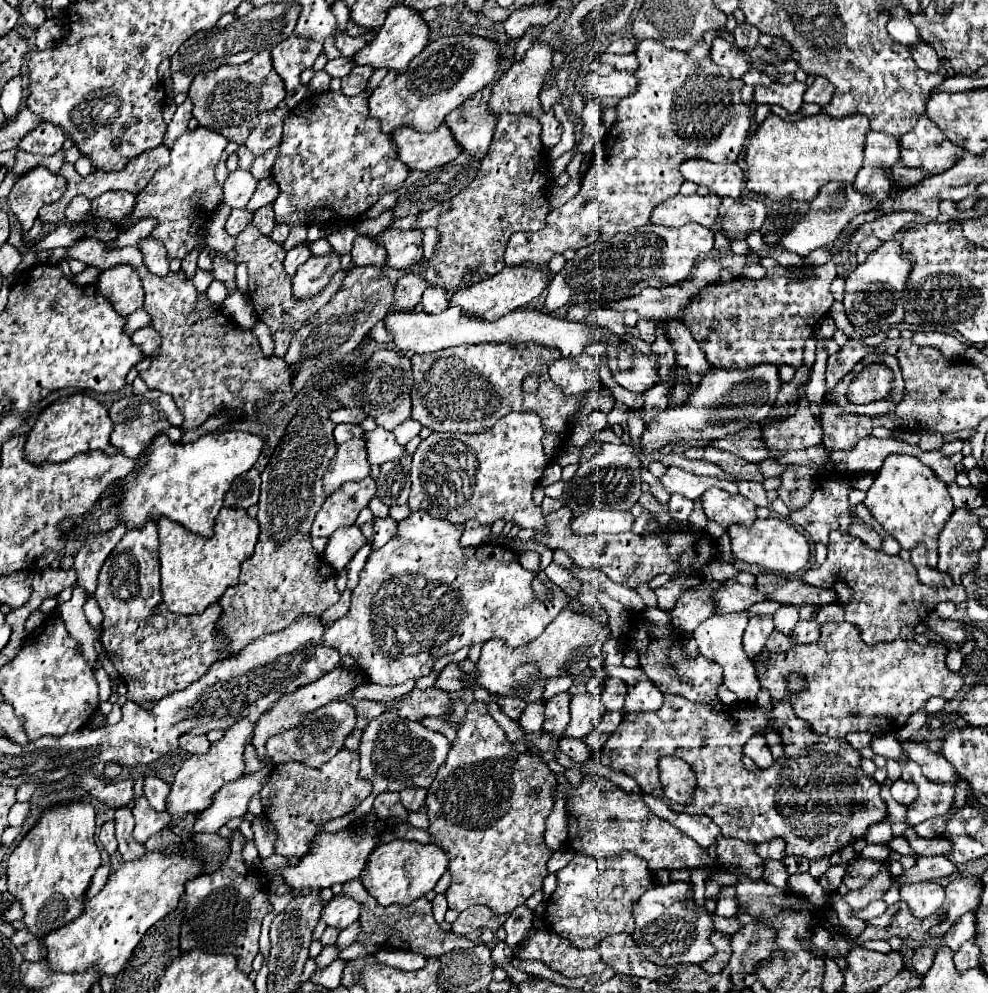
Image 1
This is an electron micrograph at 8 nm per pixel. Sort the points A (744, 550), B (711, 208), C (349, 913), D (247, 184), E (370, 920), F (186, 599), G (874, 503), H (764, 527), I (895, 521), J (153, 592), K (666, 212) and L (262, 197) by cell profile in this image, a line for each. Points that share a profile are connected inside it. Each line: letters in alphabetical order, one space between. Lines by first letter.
A H
B K
C
D
E
F
G I
J
L

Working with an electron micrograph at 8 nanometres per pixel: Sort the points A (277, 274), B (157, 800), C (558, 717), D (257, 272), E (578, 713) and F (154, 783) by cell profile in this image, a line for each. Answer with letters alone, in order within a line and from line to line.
A D
B F
C
E

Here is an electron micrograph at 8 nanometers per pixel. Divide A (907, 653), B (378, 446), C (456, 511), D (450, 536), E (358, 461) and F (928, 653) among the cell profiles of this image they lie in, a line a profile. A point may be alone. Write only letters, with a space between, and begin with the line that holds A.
A F
B
C
D
E

